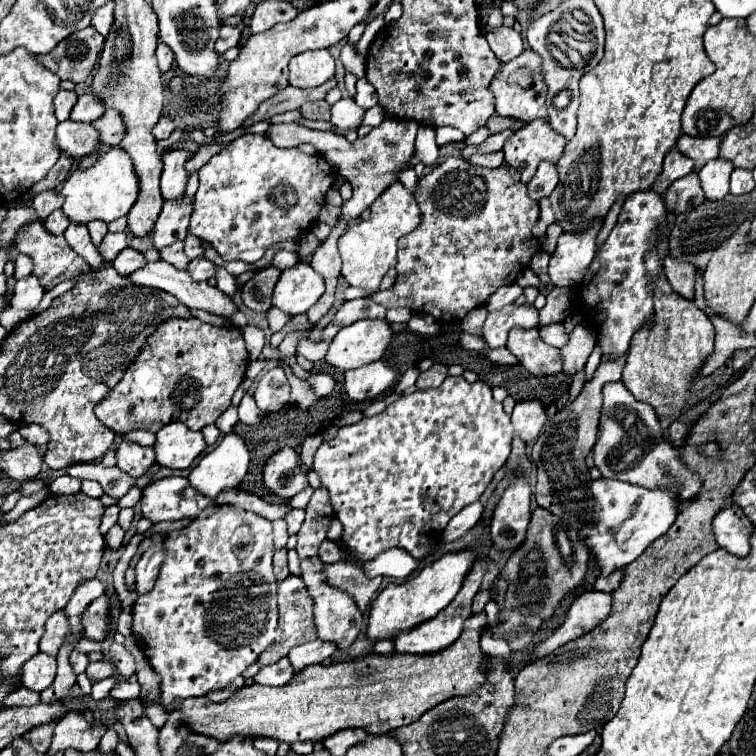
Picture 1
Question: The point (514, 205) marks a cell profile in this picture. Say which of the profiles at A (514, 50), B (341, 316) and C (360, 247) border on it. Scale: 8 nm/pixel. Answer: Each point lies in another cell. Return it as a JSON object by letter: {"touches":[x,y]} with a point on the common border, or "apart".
{"A":"apart","B":{"touches":[377,302]},"C":{"touches":[409,232]}}

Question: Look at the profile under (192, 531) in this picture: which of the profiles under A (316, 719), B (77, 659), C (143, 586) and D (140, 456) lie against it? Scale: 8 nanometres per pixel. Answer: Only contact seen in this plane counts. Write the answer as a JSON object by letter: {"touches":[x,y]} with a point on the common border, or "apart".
{"A":{"touches":[190,697]},"B":"apart","C":{"touches":[158,573]},"D":"apart"}

